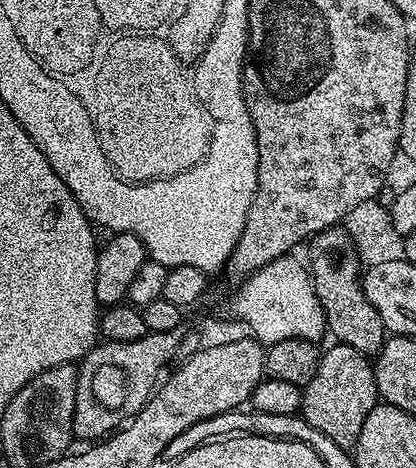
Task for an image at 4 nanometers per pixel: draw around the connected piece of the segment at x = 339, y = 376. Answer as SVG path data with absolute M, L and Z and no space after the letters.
M333 344L329 351L326 349L322 353L315 376L311 376L302 389L299 413L311 428L319 428L319 432L335 440L339 448L352 451L359 440L359 432L363 432L363 420L367 420L371 408L378 405L373 362L366 355L355 352L355 348Z

